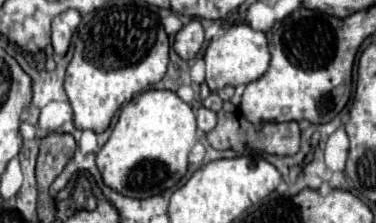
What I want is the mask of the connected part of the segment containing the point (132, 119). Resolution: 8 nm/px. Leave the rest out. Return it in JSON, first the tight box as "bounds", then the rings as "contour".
{"bounds":[96,89,196,199],"contour":[[[150,89],[122,107],[110,139],[96,153],[96,165],[110,189],[132,199],[148,199],[178,185],[186,175],[188,155],[196,141],[192,107],[172,91]]]}

